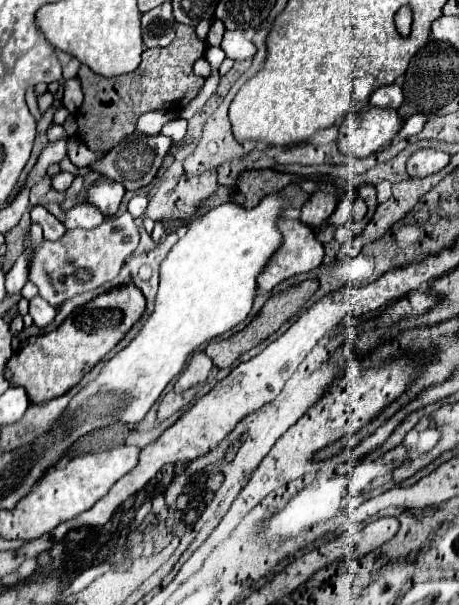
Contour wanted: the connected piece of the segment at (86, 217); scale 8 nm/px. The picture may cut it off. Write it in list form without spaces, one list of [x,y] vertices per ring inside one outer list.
[[[48,203],[48,205],[44,205],[56,219],[60,219],[64,225],[66,225],[66,229],[74,229],[74,227],[82,227],[82,229],[86,229],[86,227],[98,227],[102,221],[104,221],[104,215],[96,209],[96,207],[92,207],[92,205],[86,205],[86,203],[82,203],[82,205],[76,205],[72,211],[68,211],[68,213],[62,213],[60,211],[60,207],[58,205],[54,205],[54,203]]]

